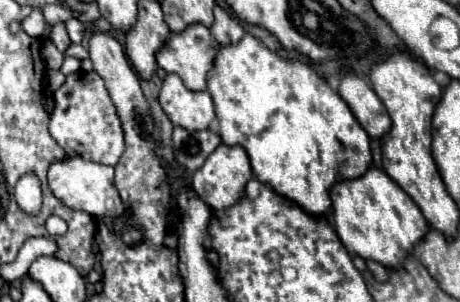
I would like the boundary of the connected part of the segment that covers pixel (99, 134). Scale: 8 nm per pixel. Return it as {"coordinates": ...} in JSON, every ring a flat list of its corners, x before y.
{"coordinates":[[82,70,76,74,70,74,66,78,66,84,54,92,54,110,50,114,50,134,52,138,66,150,68,156,80,156,84,160,92,160,104,166,116,166,116,162,120,160,122,152,124,152,124,130,122,130,122,122,118,118,116,106,102,82,102,78,98,78,98,74,90,72,90,82,86,80,88,74,84,74]]}

